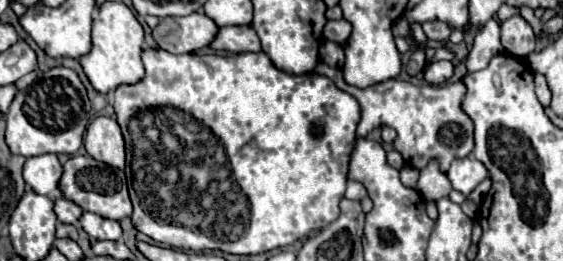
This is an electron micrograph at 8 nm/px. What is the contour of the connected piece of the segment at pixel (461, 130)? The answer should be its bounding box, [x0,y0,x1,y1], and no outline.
[317,62,474,172]

